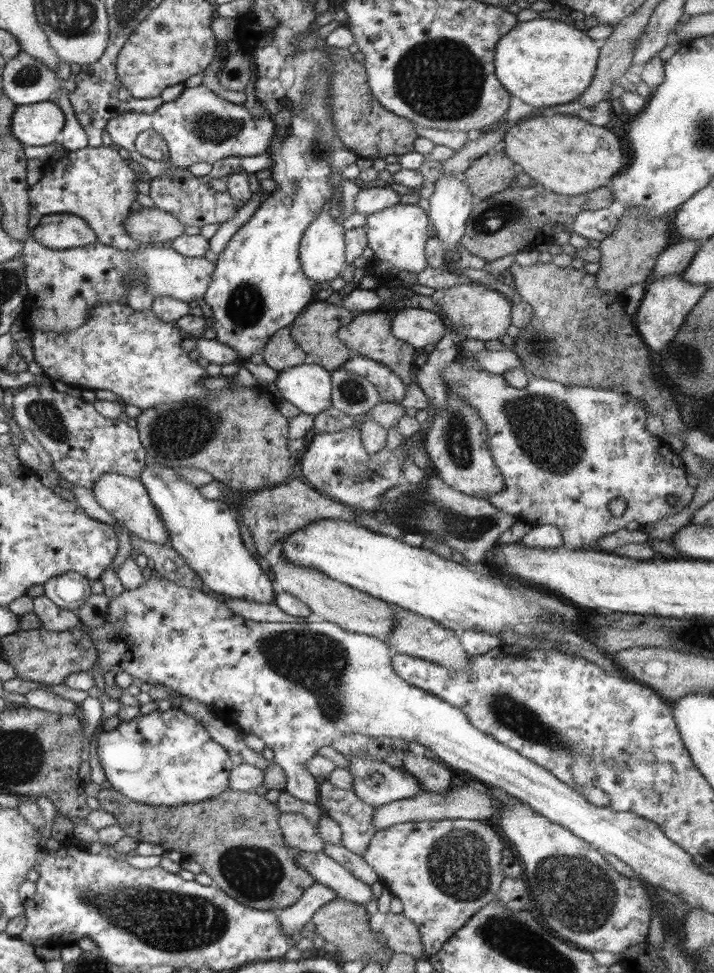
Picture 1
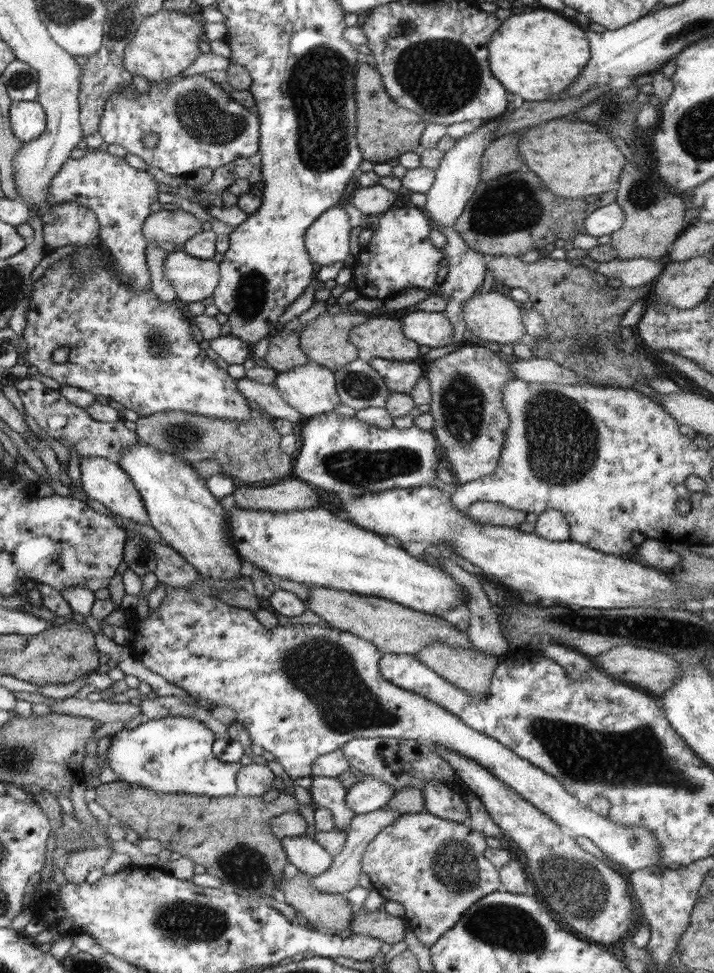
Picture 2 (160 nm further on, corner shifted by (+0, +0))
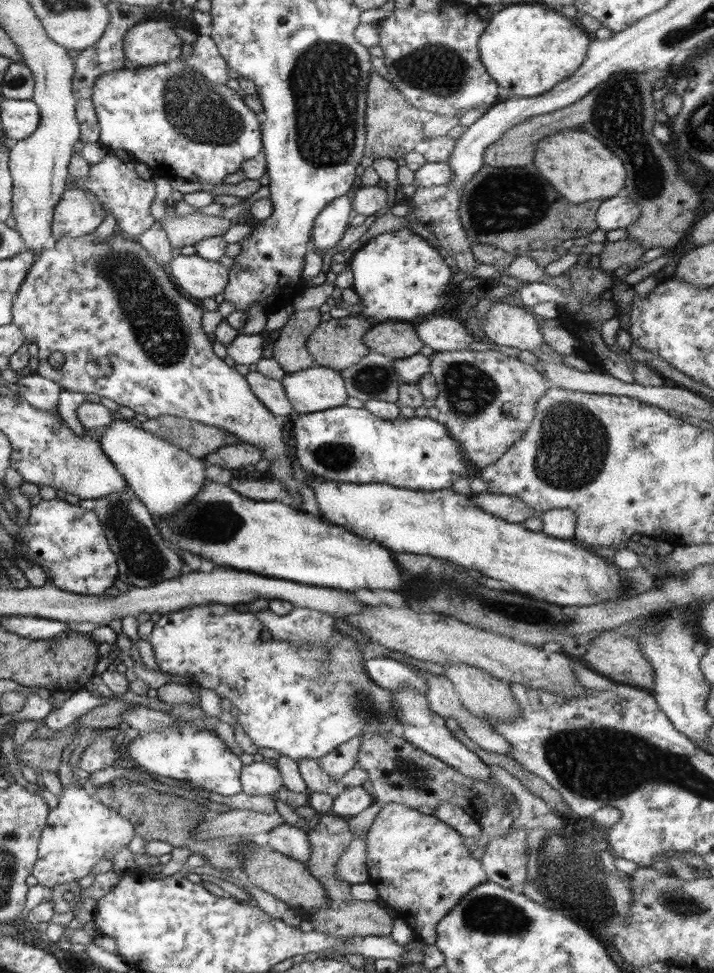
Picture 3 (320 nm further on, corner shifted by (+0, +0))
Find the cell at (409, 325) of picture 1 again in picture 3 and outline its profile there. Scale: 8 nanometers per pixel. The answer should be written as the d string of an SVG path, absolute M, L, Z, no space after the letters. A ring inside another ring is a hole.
M447 314L426 316L414 324L420 340L435 352L466 350L477 338L466 328L465 322Z

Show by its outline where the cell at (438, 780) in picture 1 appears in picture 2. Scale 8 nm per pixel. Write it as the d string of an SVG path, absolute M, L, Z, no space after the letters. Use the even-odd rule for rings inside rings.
M428 782L422 790L425 809L434 816L452 822L468 822L469 811L458 790L443 782Z

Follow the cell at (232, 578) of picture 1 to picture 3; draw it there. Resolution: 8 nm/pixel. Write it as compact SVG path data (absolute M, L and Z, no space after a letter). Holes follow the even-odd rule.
M126 418L114 419L105 427L99 443L112 464L126 479L127 486L144 501L154 519L173 515L178 509L185 507L203 487L206 478L206 462L203 459L192 456L142 427L133 426Z

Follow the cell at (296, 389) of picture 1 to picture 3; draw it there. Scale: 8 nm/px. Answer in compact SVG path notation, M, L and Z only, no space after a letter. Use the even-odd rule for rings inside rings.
M318 364L301 372L288 373L280 382L293 410L299 413L338 408L349 396L340 371Z

